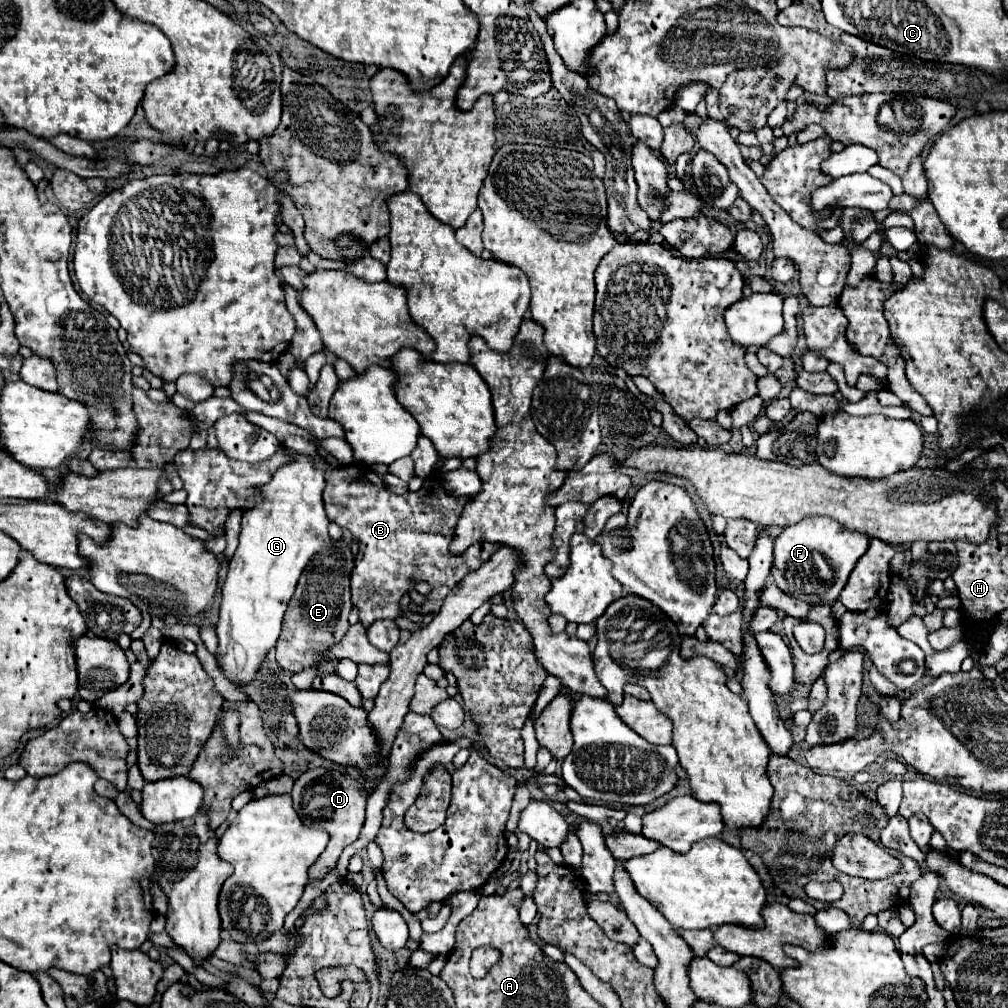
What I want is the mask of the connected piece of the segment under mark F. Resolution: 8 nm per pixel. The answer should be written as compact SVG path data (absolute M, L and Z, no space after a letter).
M809 517L803 523L787 527L775 539L775 555L773 555L773 571L771 577L775 585L793 595L797 599L805 599L807 603L833 603L839 599L847 577L859 557L869 547L869 537L859 531L849 531L839 523L833 523L829 517Z

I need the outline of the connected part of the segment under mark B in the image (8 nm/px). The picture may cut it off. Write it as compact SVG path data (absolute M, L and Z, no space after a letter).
M343 465L337 469L329 469L327 475L327 487L323 491L323 499L325 499L325 507L327 507L327 517L329 521L337 523L341 529L351 531L357 539L359 539L359 553L355 557L355 567L353 567L353 575L351 575L351 595L353 595L353 603L359 607L359 621L369 627L375 619L387 619L387 617L397 617L397 609L399 609L399 599L401 595L407 591L407 583L409 579L413 581L425 581L431 585L431 593L425 595L425 603L417 605L417 613L425 615L425 613L435 613L439 611L441 601L445 599L445 595L473 569L479 569L485 561L489 561L489 557L501 547L499 543L475 543L471 545L465 553L461 555L453 555L449 551L449 545L453 541L454 528L457 524L461 512L444 514L439 504L434 502L437 508L435 515L413 515L413 507L415 511L419 509L419 513L423 511L433 511L433 505L417 501L411 503L407 501L407 495L395 495L389 489L385 489L385 483L381 481L381 477L367 469L367 465Z

